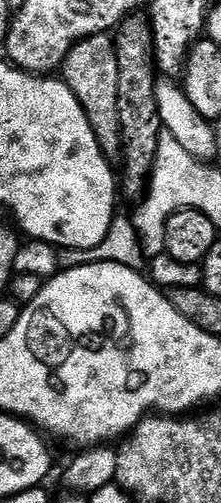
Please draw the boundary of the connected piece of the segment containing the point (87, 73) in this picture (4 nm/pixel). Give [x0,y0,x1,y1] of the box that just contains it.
[60,34,122,161]

